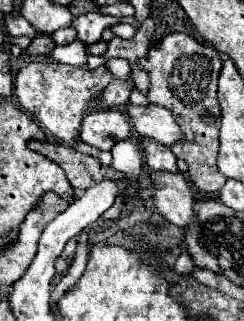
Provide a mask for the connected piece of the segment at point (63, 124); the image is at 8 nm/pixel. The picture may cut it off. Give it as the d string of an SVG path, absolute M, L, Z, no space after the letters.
M30 61L16 77L16 95L26 113L36 117L40 125L60 143L70 145L76 137L76 127L82 123L84 111L110 83L112 75L106 67L88 71L86 67L72 67L48 61Z

